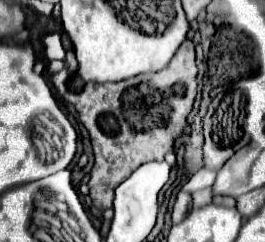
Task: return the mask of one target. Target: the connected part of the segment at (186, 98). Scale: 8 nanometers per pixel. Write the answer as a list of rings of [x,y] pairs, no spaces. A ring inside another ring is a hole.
[[[185,39],[185,43],[181,43],[177,49],[177,55],[173,55],[169,61],[169,67],[153,75],[137,75],[121,83],[103,83],[97,85],[97,89],[83,91],[69,91],[65,79],[63,87],[59,89],[65,93],[67,101],[73,103],[79,121],[91,135],[95,165],[89,179],[89,197],[97,209],[111,209],[115,187],[145,161],[157,161],[171,153],[175,139],[183,135],[187,115],[191,113],[197,95],[195,47],[191,39]],[[107,89],[109,95],[105,97]],[[103,117],[113,117],[117,121],[117,129],[111,133],[103,131],[99,125],[99,119]]]

